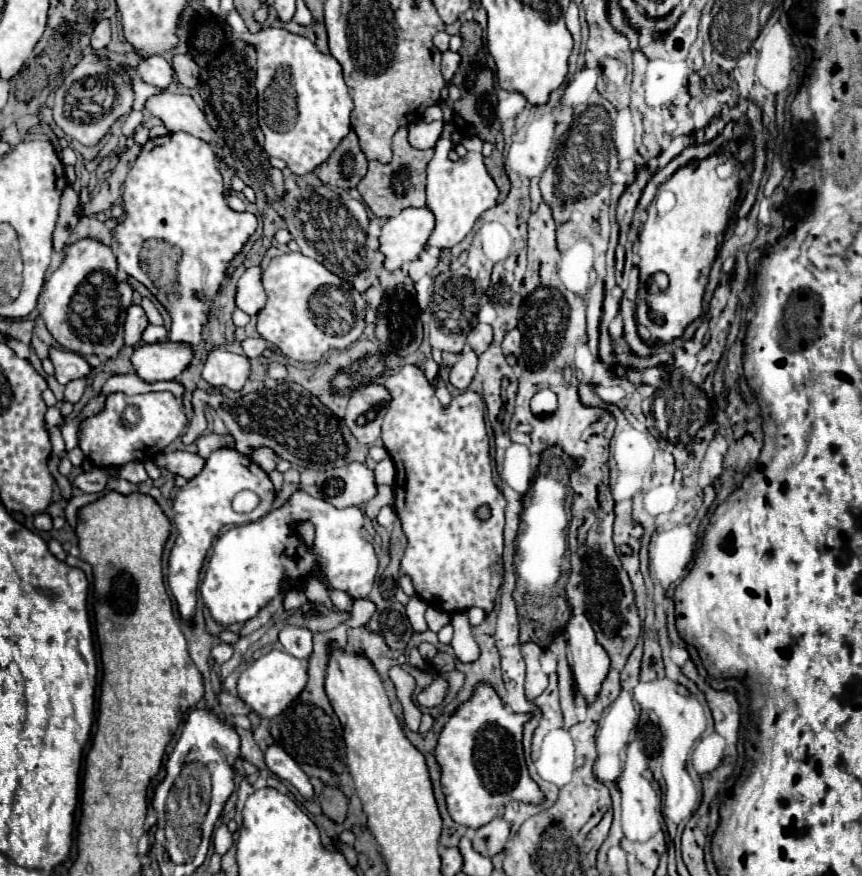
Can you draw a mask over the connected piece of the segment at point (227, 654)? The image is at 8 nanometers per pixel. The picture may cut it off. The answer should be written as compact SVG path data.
M217 645L217 647L213 647L213 649L211 649L211 655L209 655L209 657L211 657L217 665L221 665L221 663L229 661L229 659L231 659L231 655L233 655L231 645Z

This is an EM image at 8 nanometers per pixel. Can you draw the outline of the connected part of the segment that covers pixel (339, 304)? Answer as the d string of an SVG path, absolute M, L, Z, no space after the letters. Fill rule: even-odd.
M301 253L273 257L263 271L263 287L267 305L257 315L257 331L287 359L317 363L327 351L345 349L361 339L365 329L365 297L315 259Z

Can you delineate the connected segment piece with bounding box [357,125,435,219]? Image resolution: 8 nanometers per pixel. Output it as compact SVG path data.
M409 125L399 127L399 131L393 135L393 161L391 163L369 163L367 175L359 181L357 191L361 193L363 201L369 205L369 209L383 219L399 215L407 207L423 207L425 205L425 169L427 163L433 157L433 149L427 151L415 151L407 139Z

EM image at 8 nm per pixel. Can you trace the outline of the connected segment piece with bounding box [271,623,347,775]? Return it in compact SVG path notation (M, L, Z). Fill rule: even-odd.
M343 623L333 631L313 635L313 655L309 659L309 683L305 691L291 703L291 707L271 721L273 741L279 743L297 763L323 767L335 775L341 775L345 771L345 743L343 743L341 723L327 699L323 683L327 675L327 659L331 657L329 655L331 649L347 647L345 631L347 631L347 625Z

